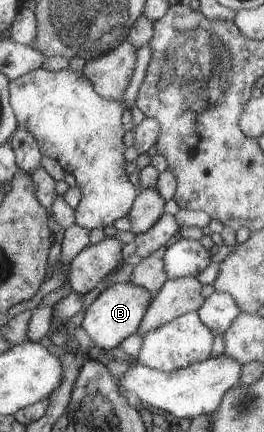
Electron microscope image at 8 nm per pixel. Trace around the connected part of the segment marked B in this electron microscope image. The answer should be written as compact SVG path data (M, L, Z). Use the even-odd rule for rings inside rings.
M115 283L101 291L95 301L83 311L80 327L89 336L91 343L103 350L119 347L129 335L135 334L150 306L152 296L143 287L128 283Z

